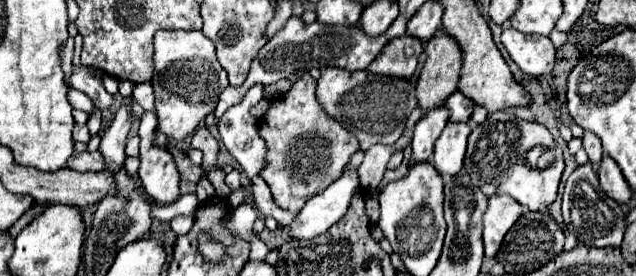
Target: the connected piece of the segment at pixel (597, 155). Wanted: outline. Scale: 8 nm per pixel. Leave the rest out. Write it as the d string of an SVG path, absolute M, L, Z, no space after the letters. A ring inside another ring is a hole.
M584 131L582 141L584 141L584 149L586 149L588 157L590 157L590 163L592 165L598 165L600 159L602 159L602 143L600 143L600 139L594 133Z

